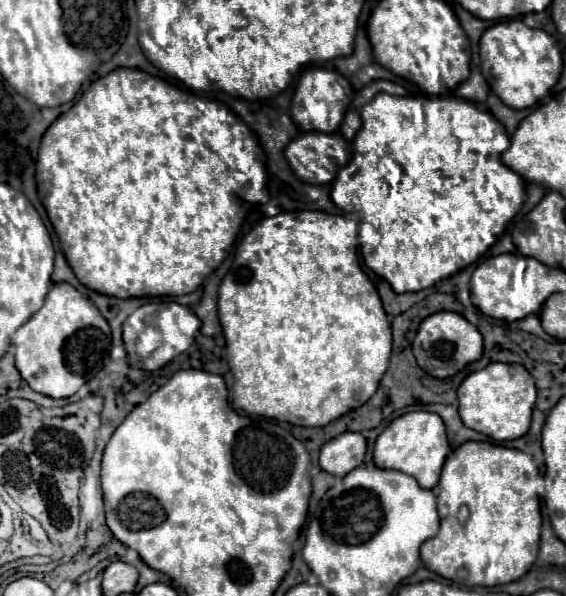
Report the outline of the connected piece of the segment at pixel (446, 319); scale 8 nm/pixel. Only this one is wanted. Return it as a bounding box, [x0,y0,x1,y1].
[412,311,482,379]

